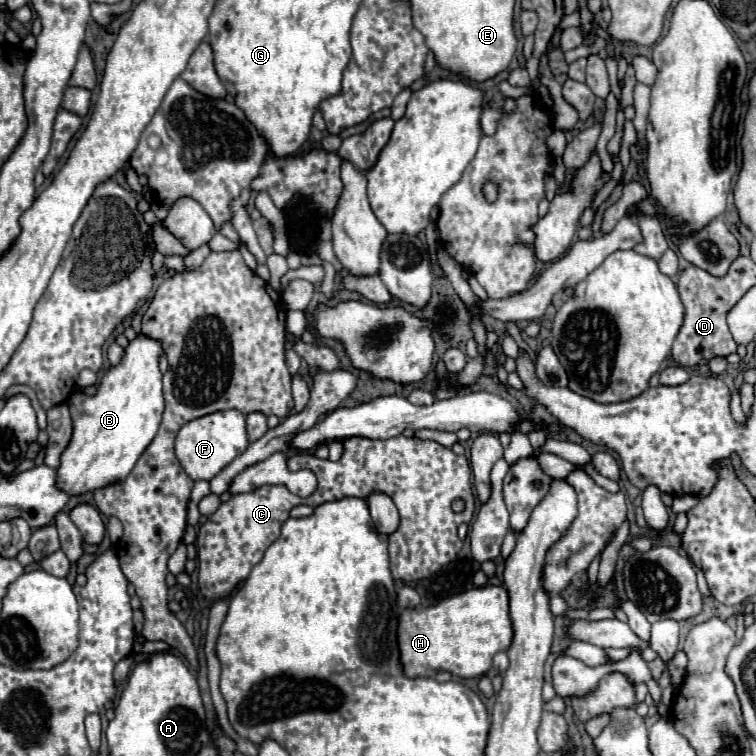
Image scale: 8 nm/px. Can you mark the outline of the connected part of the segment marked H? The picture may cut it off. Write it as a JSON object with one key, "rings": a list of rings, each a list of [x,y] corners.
{"rings":[[[484,585],[426,609],[406,609],[398,621],[400,659],[408,677],[434,677],[438,671],[448,671],[462,679],[482,677],[492,667],[492,657],[510,647],[512,635],[504,585]]]}

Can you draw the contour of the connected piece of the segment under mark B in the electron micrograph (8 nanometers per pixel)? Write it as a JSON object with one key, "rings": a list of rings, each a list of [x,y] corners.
{"rings":[[[138,335],[128,347],[126,355],[120,365],[112,367],[100,381],[98,393],[94,397],[80,399],[80,391],[74,393],[68,399],[72,423],[74,423],[74,433],[64,449],[64,455],[60,459],[60,467],[56,469],[58,473],[58,487],[70,495],[70,497],[80,497],[88,491],[102,489],[106,485],[124,481],[132,467],[136,465],[138,457],[144,453],[144,449],[150,445],[154,439],[160,421],[162,421],[162,411],[164,411],[164,397],[162,397],[162,373],[158,369],[158,357],[162,355],[162,345],[154,339],[148,339],[144,335]]]}

